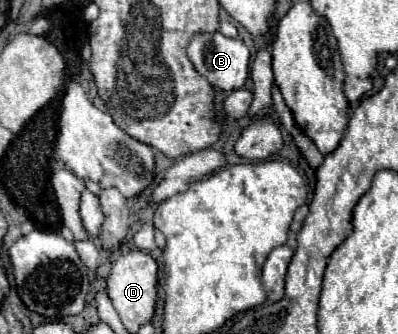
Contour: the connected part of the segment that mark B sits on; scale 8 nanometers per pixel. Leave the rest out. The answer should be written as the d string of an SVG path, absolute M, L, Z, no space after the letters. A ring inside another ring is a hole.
M220 32L194 36L188 46L188 56L190 56L192 64L196 66L196 70L202 76L206 76L214 88L220 88L224 92L244 88L244 84L250 76L250 50L246 48L246 44L240 40L234 40L234 38L226 38Z

